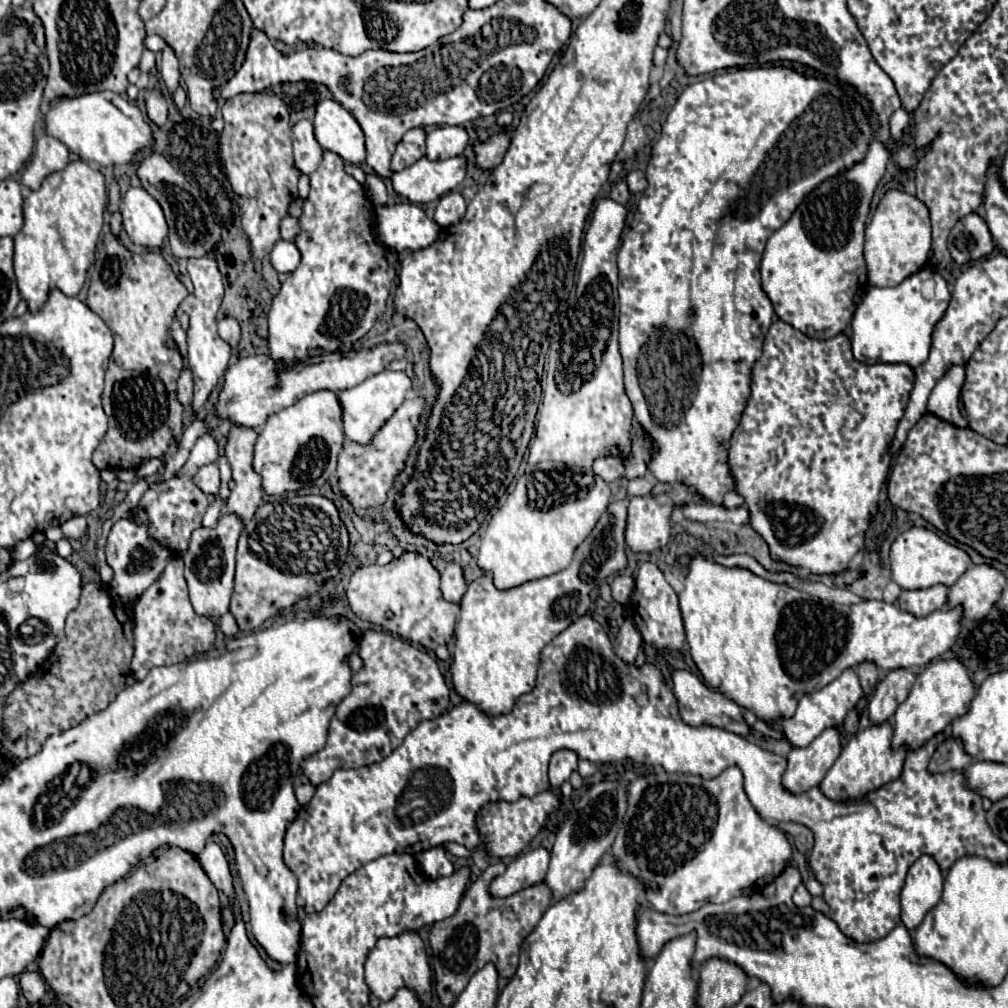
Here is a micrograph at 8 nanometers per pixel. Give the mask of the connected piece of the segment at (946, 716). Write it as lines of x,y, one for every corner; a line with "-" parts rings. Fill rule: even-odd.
938,659
932,661
914,681
908,697
898,705
892,725
894,725
894,737
892,745
900,747
906,743
908,747
916,749
918,745
932,739
936,733
944,731
948,723
952,723
956,717
964,715
968,711
968,703
974,697
974,683
968,677
968,669
958,659

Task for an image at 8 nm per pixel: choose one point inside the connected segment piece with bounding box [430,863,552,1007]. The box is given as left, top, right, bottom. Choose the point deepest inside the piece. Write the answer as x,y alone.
484,930

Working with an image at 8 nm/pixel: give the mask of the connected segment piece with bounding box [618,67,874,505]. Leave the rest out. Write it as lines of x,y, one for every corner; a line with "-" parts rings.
754,67
754,69
724,71
710,79
688,85
676,99
676,105
668,113
668,119
662,127
662,135
658,143
652,147
650,161
646,167
648,189
642,193
638,201
636,219
630,227
630,233
626,233
618,255
618,271
622,279
618,295
620,295
620,353
624,359
624,383
626,383
626,393
634,407
636,421
648,431
648,435
656,445
656,453
648,467
658,481
686,483
688,487
698,491
706,503
712,505
722,505
724,493
734,489
734,479
726,463
728,437
736,429
740,415
744,411
746,399
750,395
750,371
754,361
762,353
762,343
774,317
774,307
768,295
760,287
758,267
764,253
764,245
768,237
790,219
794,209
816,185
848,169
856,161
864,159
864,153
872,137
874,137
874,127
868,121
866,113
854,101
848,105
848,97
842,93
838,85
820,81
816,77
800,75
788,67

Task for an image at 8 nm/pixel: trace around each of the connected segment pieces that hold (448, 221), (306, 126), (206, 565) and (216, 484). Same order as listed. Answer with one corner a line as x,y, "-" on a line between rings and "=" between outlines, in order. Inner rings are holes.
452,191
444,197
440,197
436,211
434,211
434,221
440,227
448,227
448,225
456,225
466,213
466,201
458,191
=
306,119
298,121
292,129
292,141
294,141
296,167
306,175
314,173
322,161
324,149
320,147
320,143
314,137
312,121
306,121
=
234,513
220,515
220,521
212,529
198,527
192,531
188,551
184,551
184,577
190,591
192,607
198,615
210,617
212,621
228,613
232,585
234,585
234,567
236,567
236,543
242,531
242,521
=
216,463
204,465
196,471
194,475
194,483
206,493
206,495
216,495
220,489
220,475
218,475
218,467

